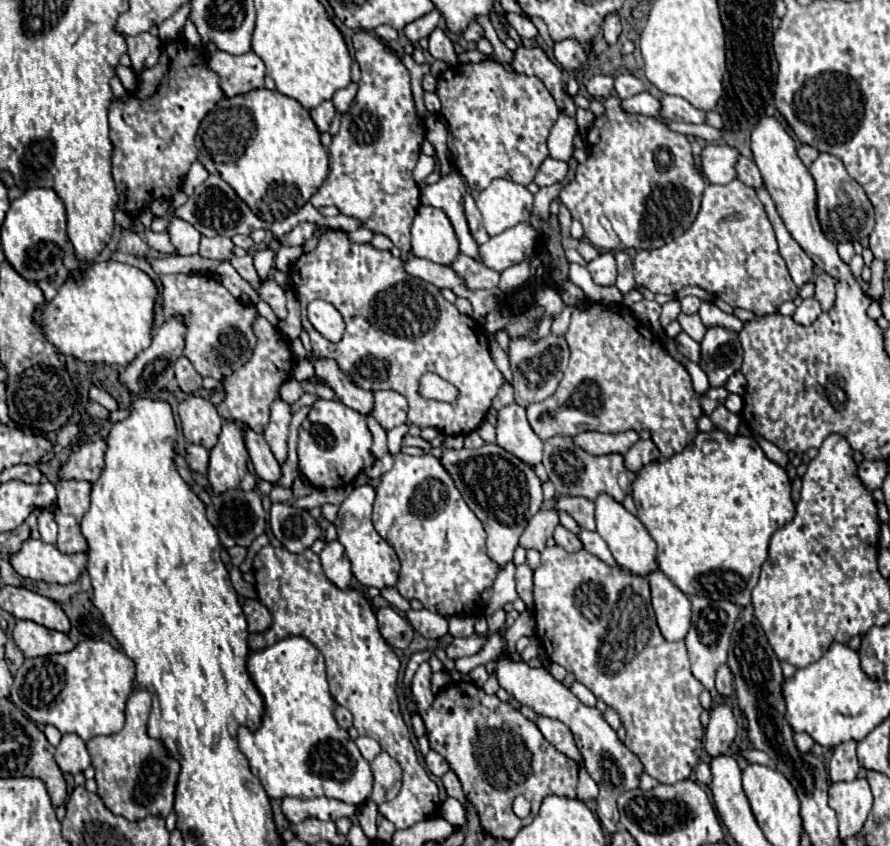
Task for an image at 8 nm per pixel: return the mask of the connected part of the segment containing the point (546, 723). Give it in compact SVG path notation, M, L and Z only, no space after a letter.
M537 714L535 724L541 730L541 734L545 736L545 740L551 746L555 746L555 750L567 754L571 760L575 760L579 766L583 766L583 760L581 760L583 756L579 754L579 750L575 746L571 730L567 730L567 726L563 726L563 722L555 722L553 718L543 718L541 714Z

